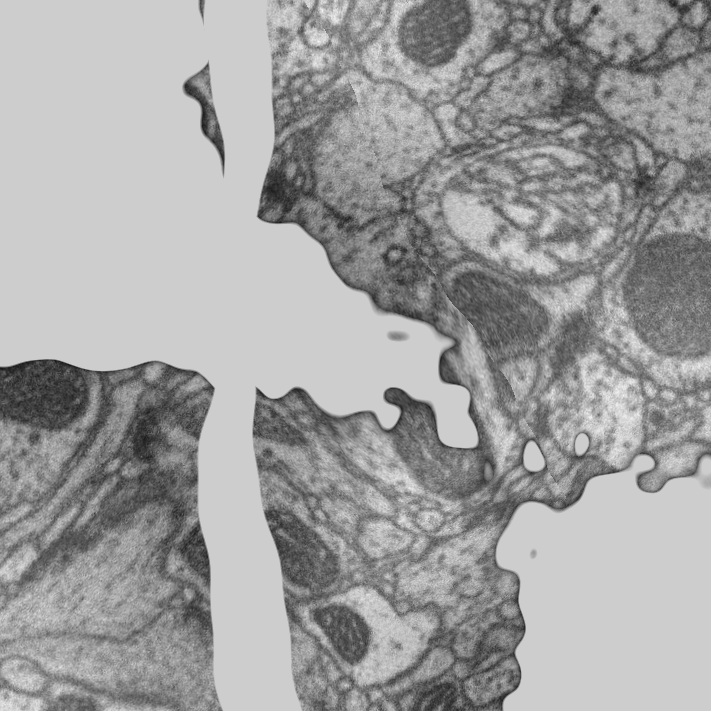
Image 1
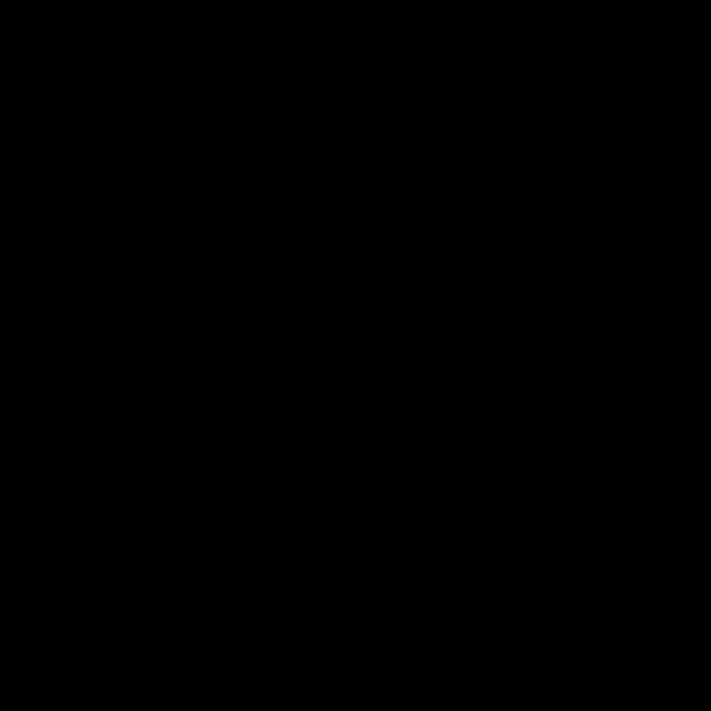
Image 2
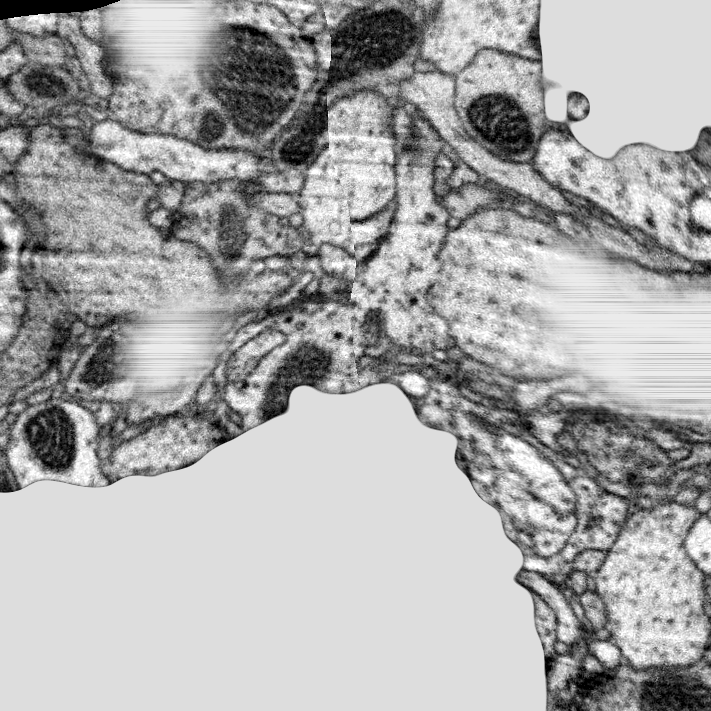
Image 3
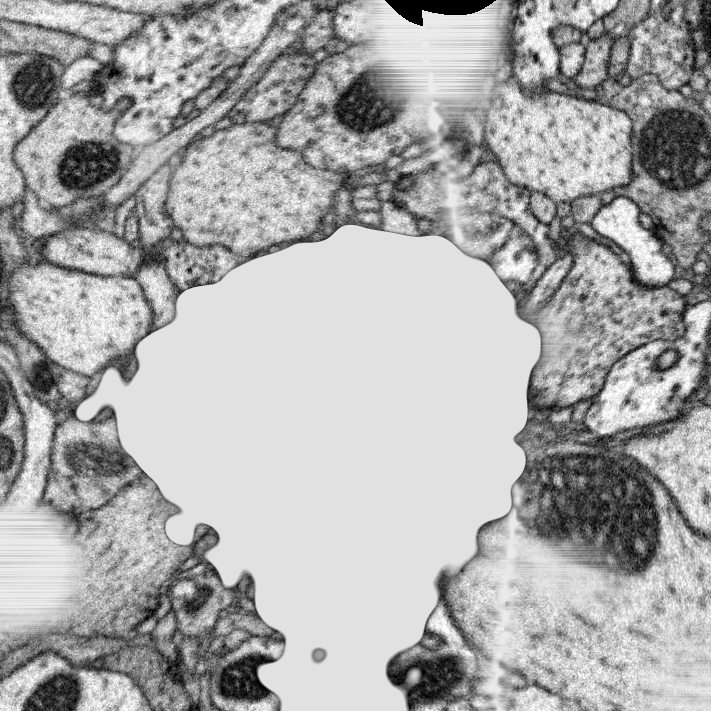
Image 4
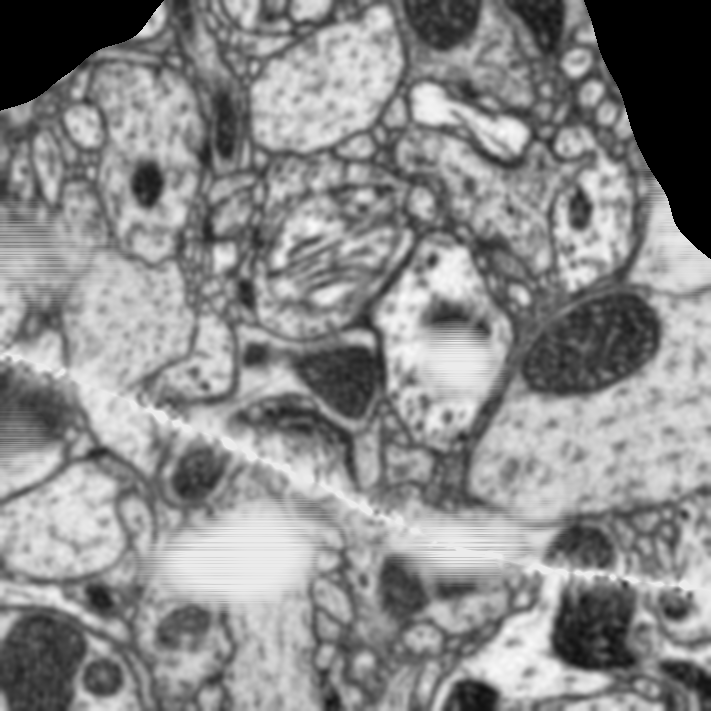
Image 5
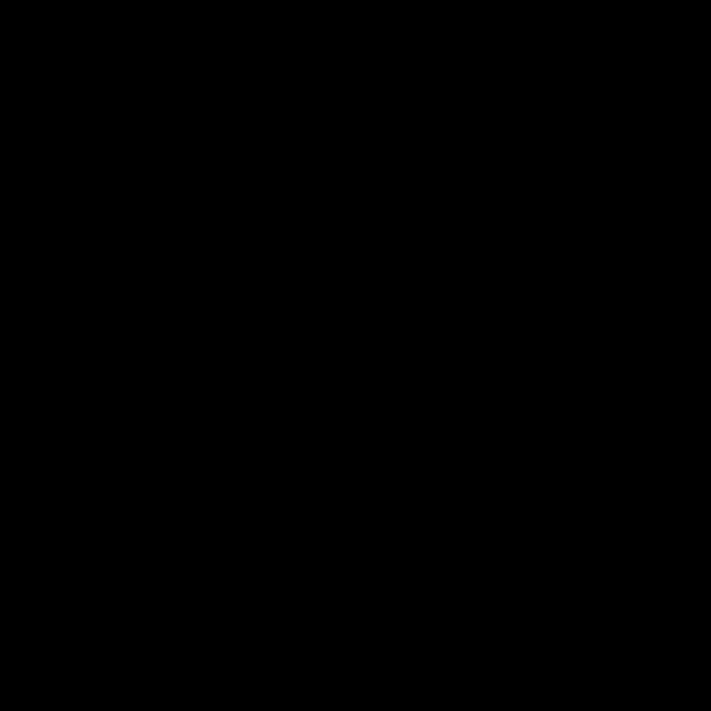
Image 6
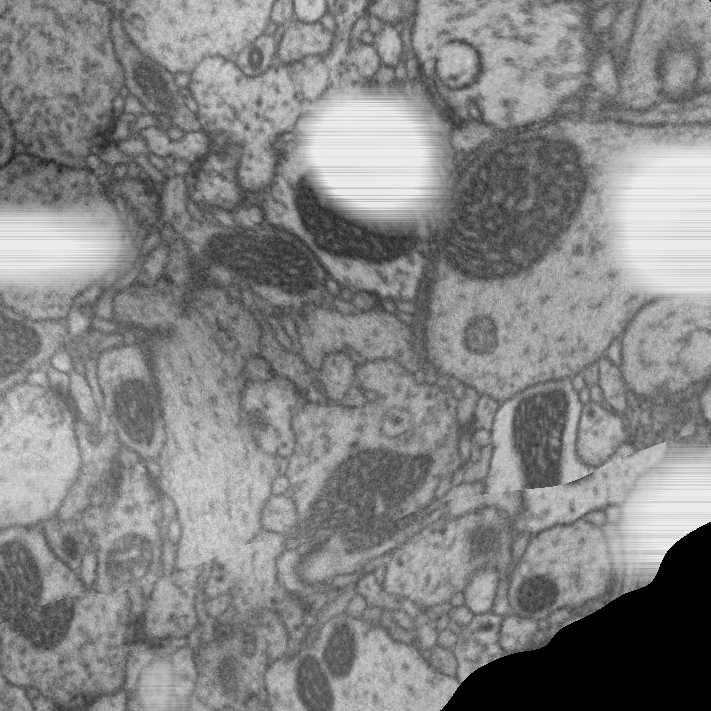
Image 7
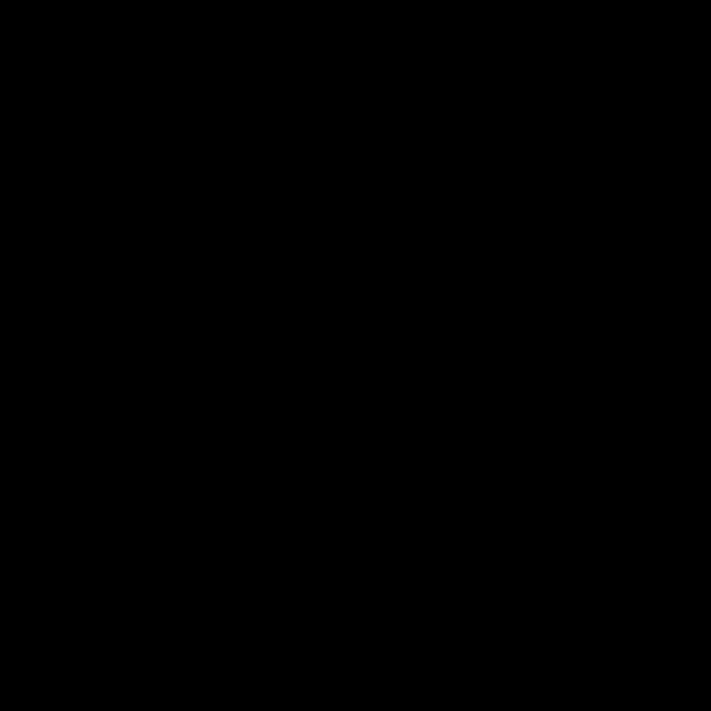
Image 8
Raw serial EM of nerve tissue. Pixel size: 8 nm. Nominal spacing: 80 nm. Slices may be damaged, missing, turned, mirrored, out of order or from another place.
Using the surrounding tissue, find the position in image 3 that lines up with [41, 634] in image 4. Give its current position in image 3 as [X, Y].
[51, 218]

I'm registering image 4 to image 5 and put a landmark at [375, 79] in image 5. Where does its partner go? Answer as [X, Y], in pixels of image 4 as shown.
[587, 167]

